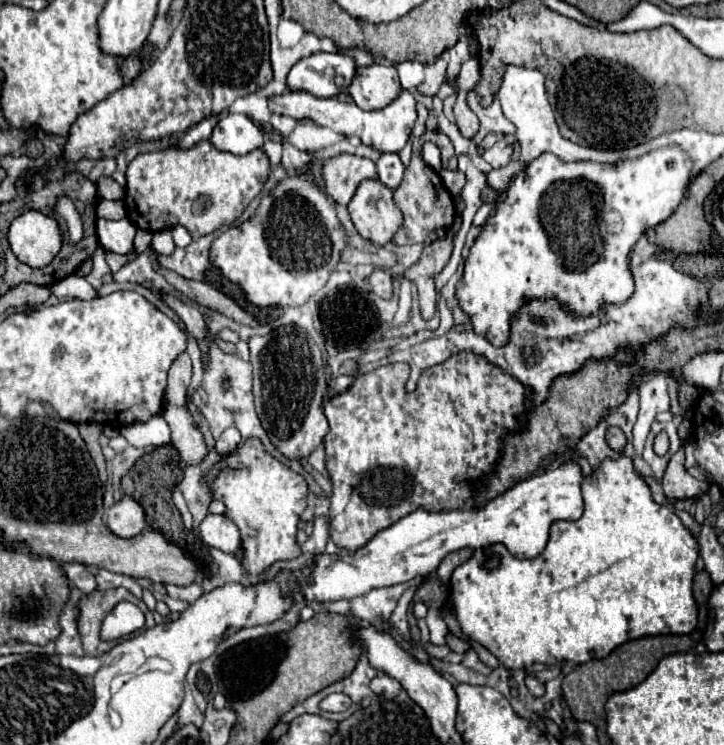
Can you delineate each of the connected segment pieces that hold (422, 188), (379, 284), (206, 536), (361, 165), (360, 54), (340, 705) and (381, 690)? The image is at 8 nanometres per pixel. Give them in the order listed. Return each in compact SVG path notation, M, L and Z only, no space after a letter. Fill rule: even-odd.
M424 132L418 140L414 140L412 162L406 168L404 180L394 190L394 200L402 200L396 206L402 212L406 212L404 214L404 222L402 222L400 230L396 232L396 236L392 240L394 244L416 244L416 242L430 244L432 240L440 238L454 222L454 202L450 198L450 194L446 192L446 186L442 184L440 176L430 166L426 166L426 162L422 160L422 146L424 146L424 142L434 142L440 148L442 156L454 156L454 146L448 142L448 136L444 136L440 132ZM414 198L422 198L422 200L414 200ZM418 212L422 212L422 220L418 218L420 216Z
M376 268L370 276L368 276L368 282L372 286L372 292L378 294L380 298L388 298L392 294L392 278L390 274L386 274L384 270Z
M208 514L198 526L198 534L200 534L202 542L210 548L218 548L218 550L230 552L230 554L240 552L238 528L234 528L234 522L228 516Z
M340 154L322 164L322 180L326 192L344 206L352 200L358 184L366 178L378 178L374 162L368 158Z
M354 48L354 50L350 50L350 56L356 60L356 66L358 66L358 68L362 68L362 66L370 66L370 64L374 62L374 58L372 58L366 50L362 50L362 48Z
M330 694L326 696L326 700L322 700L320 708L326 712L344 712L346 708L350 708L352 700L346 694Z
M378 674L378 676L372 680L370 688L372 688L374 694L384 696L384 698L388 698L388 700L396 698L396 696L400 694L400 690L402 690L402 686L400 686L394 678L390 678L390 676L386 676L386 674Z

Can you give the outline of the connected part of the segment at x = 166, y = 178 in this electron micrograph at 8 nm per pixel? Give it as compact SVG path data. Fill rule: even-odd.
M202 140L190 150L168 148L140 154L130 162L126 172L126 216L138 228L152 234L184 226L196 240L232 224L262 192L268 172L270 164L264 150L258 148L244 156L234 156L230 152L218 152L208 140Z

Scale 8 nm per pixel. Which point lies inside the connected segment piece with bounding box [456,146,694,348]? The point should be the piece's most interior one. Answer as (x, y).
(544, 240)

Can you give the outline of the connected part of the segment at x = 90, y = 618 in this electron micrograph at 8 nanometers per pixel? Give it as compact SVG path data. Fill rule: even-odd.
M114 588L114 590L94 590L92 594L82 596L80 604L78 604L78 632L82 636L82 644L84 644L84 652L90 656L100 656L104 652L108 652L114 642L102 642L100 640L100 626L102 620L106 616L106 612L110 612L110 608L114 608L116 602L122 600L130 600L136 606L142 606L142 610L146 612L146 626L144 628L152 628L156 622L152 618L152 612L146 608L146 604L132 596L128 590L124 588Z

